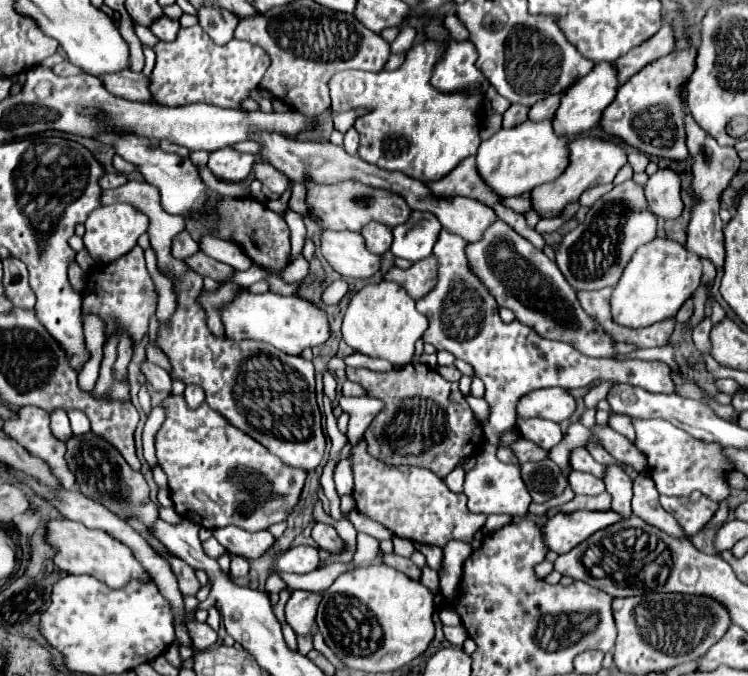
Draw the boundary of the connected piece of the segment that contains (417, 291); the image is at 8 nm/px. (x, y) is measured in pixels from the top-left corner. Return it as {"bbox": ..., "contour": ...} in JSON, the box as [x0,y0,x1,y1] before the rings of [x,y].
{"bbox":[384,256,438,300],"contour":[[[428,256],[416,264],[412,264],[408,270],[400,270],[392,266],[384,276],[384,280],[392,280],[410,292],[414,300],[420,300],[428,292],[436,288],[438,282],[438,260],[436,256]]]}

